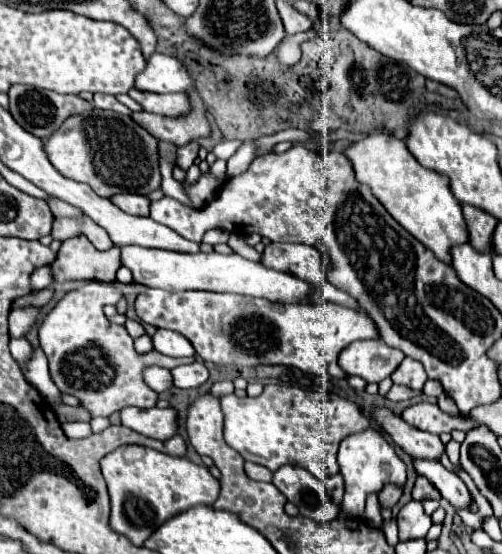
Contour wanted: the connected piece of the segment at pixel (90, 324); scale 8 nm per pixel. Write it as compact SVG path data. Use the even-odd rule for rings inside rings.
M88 282L78 290L68 292L56 306L54 310L44 318L40 326L40 346L50 362L50 376L58 390L62 394L72 394L80 398L82 406L90 410L92 416L110 416L116 410L122 410L126 406L138 406L138 408L152 408L158 400L158 394L144 382L142 372L148 366L160 366L160 368L176 368L180 364L192 364L194 358L170 358L164 356L156 350L150 350L146 354L136 352L134 348L134 338L128 334L126 326L112 324L104 316L104 306L106 304L116 304L124 294L118 292L112 284L106 282Z

